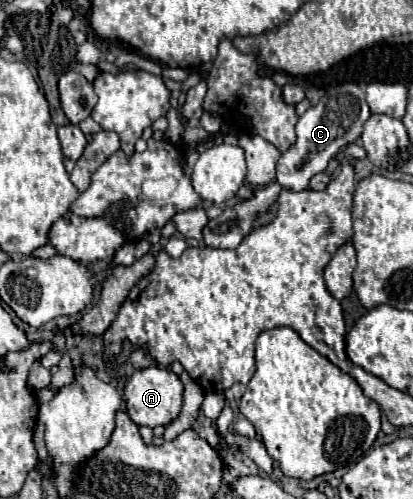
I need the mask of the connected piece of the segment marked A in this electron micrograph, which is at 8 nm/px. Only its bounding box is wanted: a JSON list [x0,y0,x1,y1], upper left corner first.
[124,366,184,428]

